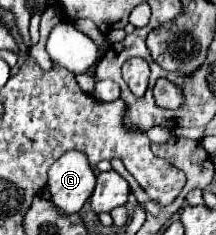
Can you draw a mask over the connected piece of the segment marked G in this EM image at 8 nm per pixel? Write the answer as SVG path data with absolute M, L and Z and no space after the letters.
M70 150L62 154L48 170L50 202L56 206L56 212L64 216L80 212L94 190L94 182L96 176L82 152Z

